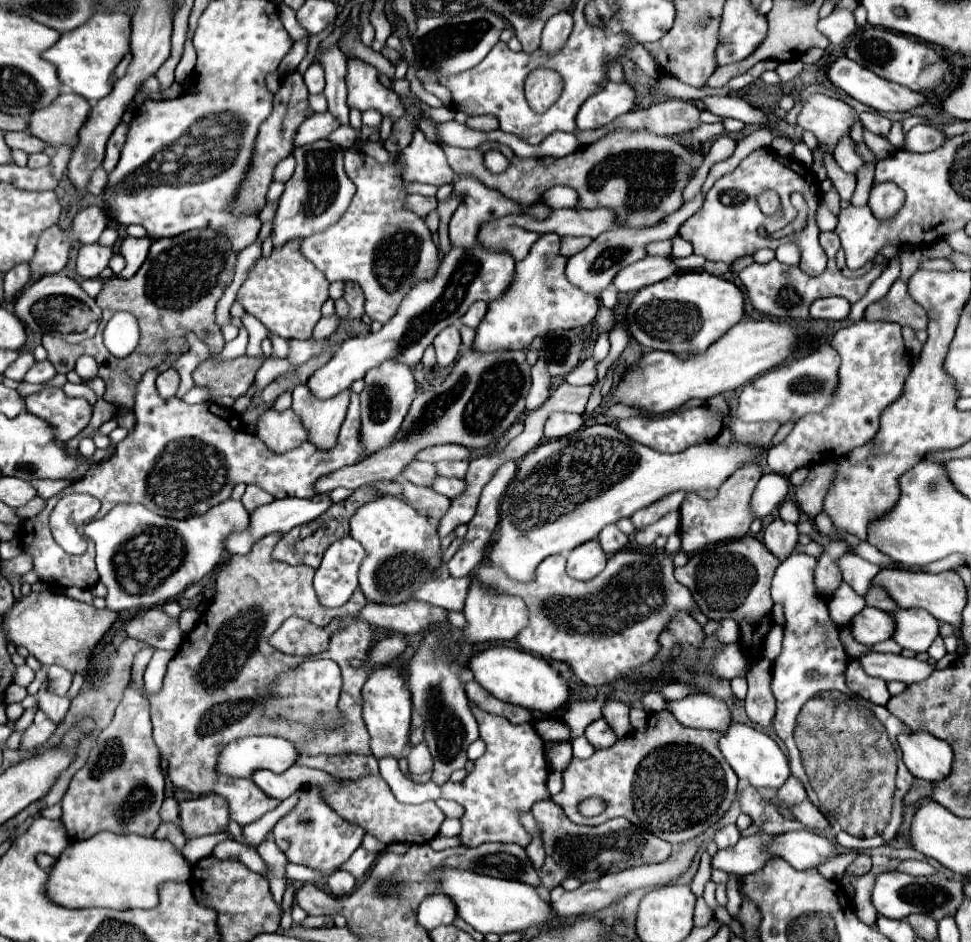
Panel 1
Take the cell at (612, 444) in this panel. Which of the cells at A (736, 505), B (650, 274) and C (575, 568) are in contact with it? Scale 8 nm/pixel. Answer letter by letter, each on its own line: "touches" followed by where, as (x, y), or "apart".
A: touches (735, 470)
B: apart
C: touches (582, 544)

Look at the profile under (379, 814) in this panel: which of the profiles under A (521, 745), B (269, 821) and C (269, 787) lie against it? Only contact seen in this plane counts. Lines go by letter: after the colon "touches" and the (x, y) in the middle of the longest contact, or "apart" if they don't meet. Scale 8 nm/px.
A: touches (394, 794)
B: apart
C: touches (329, 784)

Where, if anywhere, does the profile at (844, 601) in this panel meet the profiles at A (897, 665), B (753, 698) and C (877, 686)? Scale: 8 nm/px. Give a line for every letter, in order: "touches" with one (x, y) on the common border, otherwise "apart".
A: apart
B: apart
C: apart

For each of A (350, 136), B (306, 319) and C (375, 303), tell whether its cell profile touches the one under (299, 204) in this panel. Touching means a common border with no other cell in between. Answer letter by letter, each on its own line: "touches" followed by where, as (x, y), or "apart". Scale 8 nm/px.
A: touches (334, 144)
B: touches (286, 243)
C: touches (347, 206)

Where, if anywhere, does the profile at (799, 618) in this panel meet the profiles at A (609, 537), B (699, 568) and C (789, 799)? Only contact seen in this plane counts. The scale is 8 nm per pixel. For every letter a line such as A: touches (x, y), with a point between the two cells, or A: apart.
A: apart
B: touches (771, 583)
C: touches (800, 782)

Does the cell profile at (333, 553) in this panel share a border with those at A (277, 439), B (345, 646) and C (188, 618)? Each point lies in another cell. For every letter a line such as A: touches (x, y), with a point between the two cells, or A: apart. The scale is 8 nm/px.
A: apart
B: touches (321, 601)
C: apart

